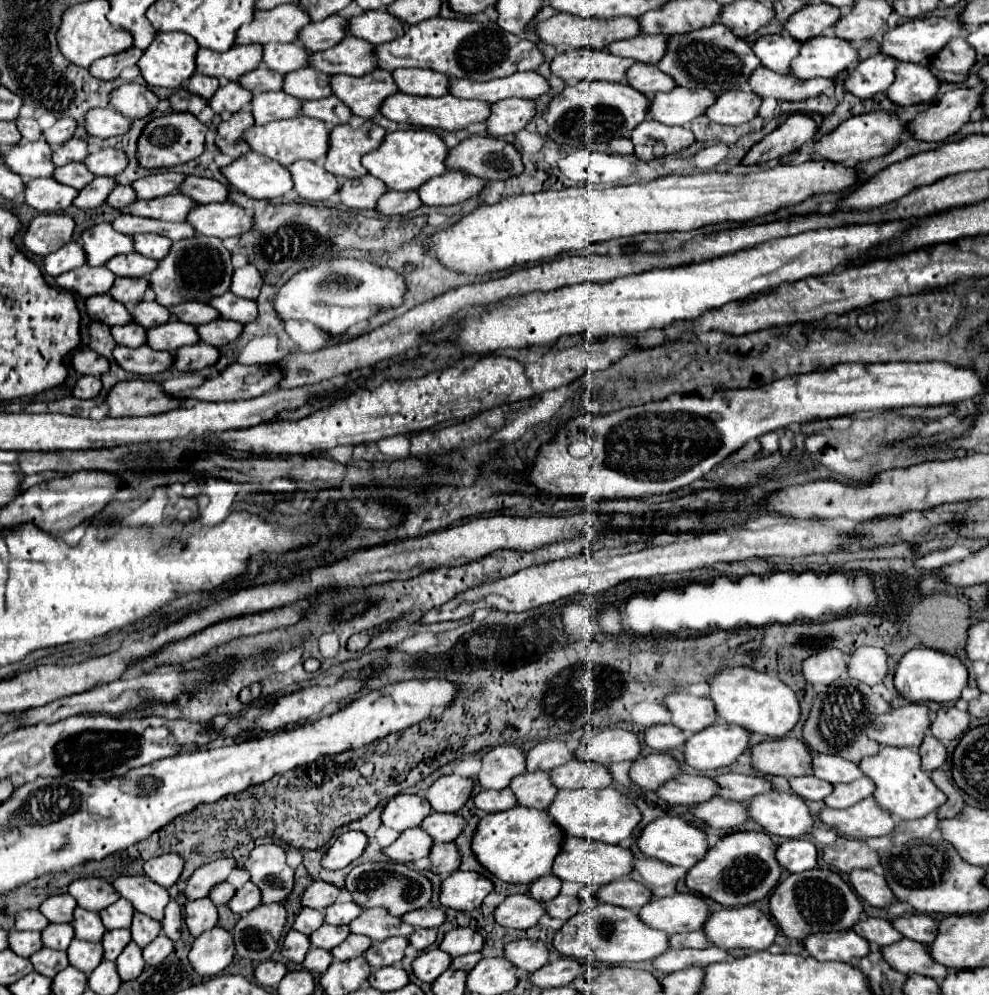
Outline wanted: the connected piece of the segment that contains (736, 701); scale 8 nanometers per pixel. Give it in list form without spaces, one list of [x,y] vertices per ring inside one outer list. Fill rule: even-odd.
[[[727,667],[719,675],[713,675],[709,685],[719,719],[733,725],[743,725],[751,733],[763,733],[777,739],[787,735],[801,719],[797,695],[779,677],[771,677],[749,667]]]

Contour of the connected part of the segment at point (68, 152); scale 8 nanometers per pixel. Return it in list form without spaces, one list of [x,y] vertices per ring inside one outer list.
[[[73,137],[71,141],[67,141],[59,149],[55,149],[55,165],[63,167],[63,165],[73,163],[73,161],[83,161],[87,155],[89,155],[87,141]]]

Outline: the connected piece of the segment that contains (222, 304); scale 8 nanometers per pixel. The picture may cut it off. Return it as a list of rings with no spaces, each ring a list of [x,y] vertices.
[[[231,291],[215,297],[213,301],[209,301],[209,305],[219,309],[221,319],[233,319],[233,321],[239,321],[243,325],[251,323],[257,317],[257,303],[251,299],[237,297]]]

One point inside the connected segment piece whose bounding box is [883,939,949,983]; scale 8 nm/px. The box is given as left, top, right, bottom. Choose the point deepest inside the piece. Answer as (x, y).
(908, 956)

